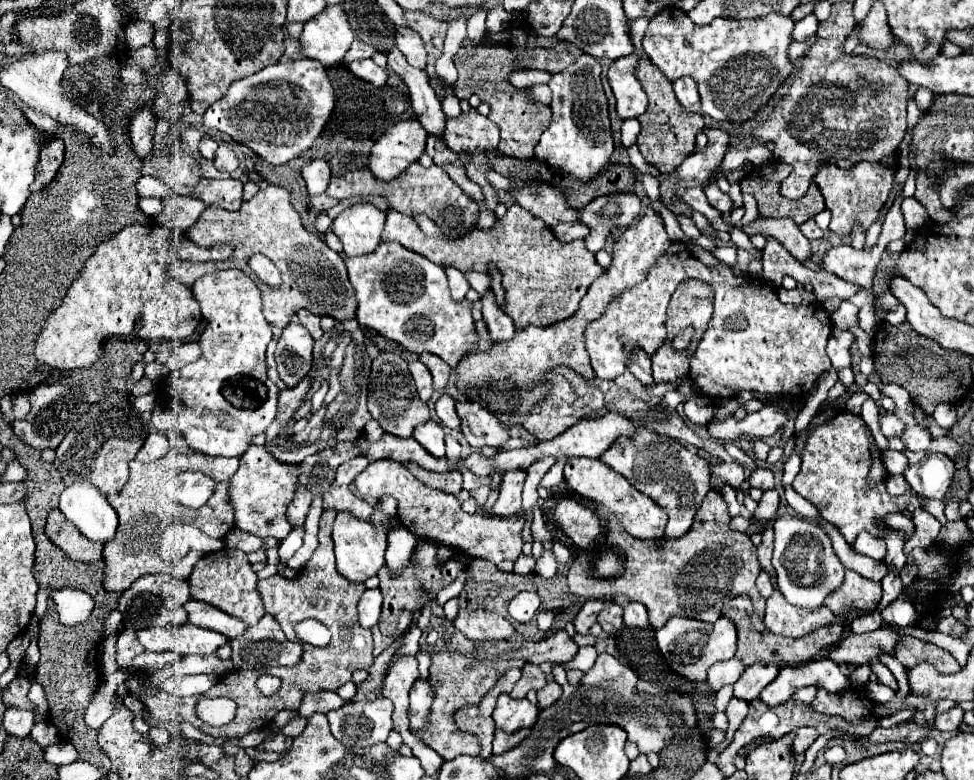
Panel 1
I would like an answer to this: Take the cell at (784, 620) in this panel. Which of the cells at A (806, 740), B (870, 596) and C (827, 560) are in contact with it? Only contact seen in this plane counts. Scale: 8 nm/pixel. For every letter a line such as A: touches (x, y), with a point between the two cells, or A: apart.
A: apart
B: touches (832, 611)
C: touches (797, 606)

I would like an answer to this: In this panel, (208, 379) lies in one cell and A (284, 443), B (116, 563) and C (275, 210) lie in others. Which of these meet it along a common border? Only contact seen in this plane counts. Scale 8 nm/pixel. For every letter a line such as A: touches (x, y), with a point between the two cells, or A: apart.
A: touches (275, 414)
B: touches (219, 456)
C: touches (253, 282)

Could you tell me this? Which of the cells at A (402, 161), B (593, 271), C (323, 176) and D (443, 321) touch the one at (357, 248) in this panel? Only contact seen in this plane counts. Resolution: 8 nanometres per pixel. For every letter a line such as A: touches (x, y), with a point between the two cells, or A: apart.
A: apart
B: touches (383, 227)
C: apart
D: touches (365, 254)

